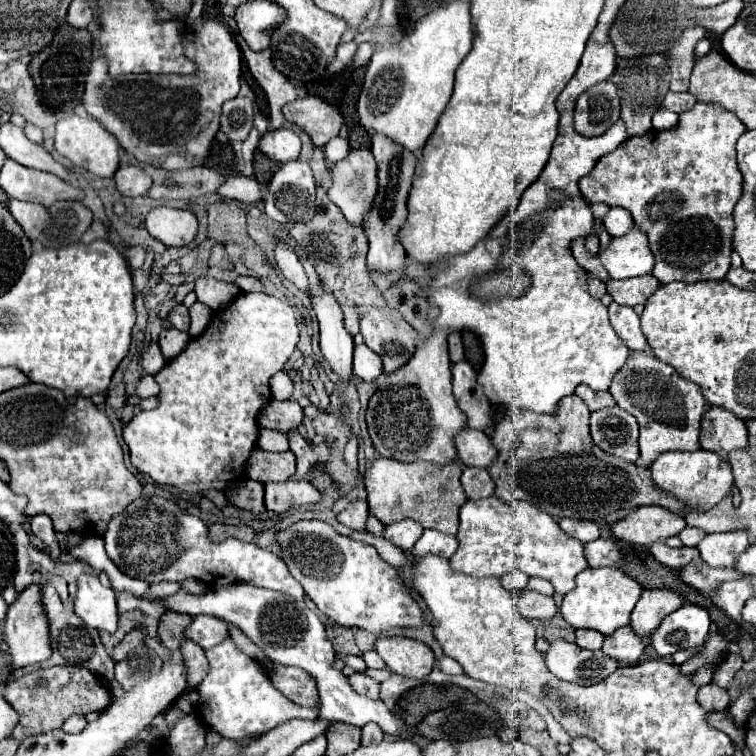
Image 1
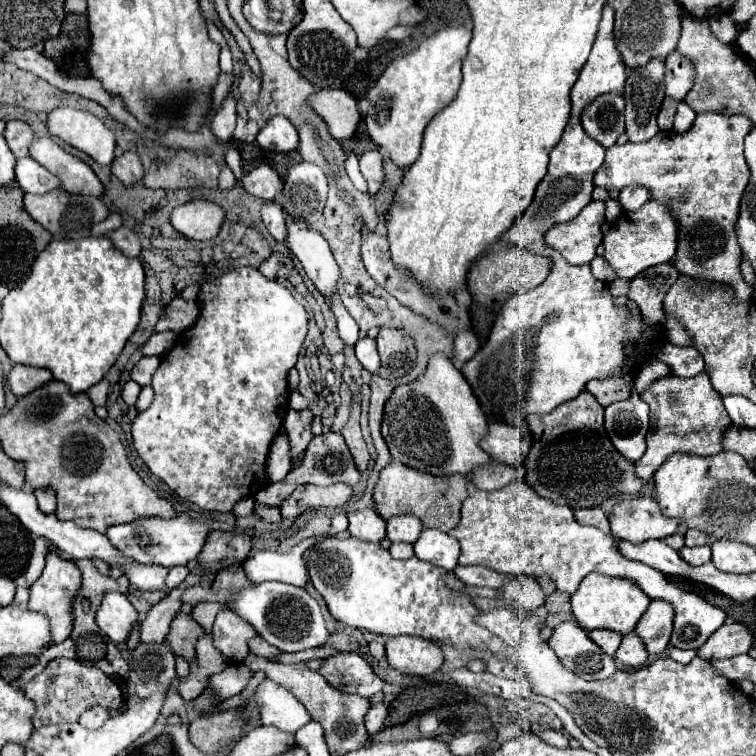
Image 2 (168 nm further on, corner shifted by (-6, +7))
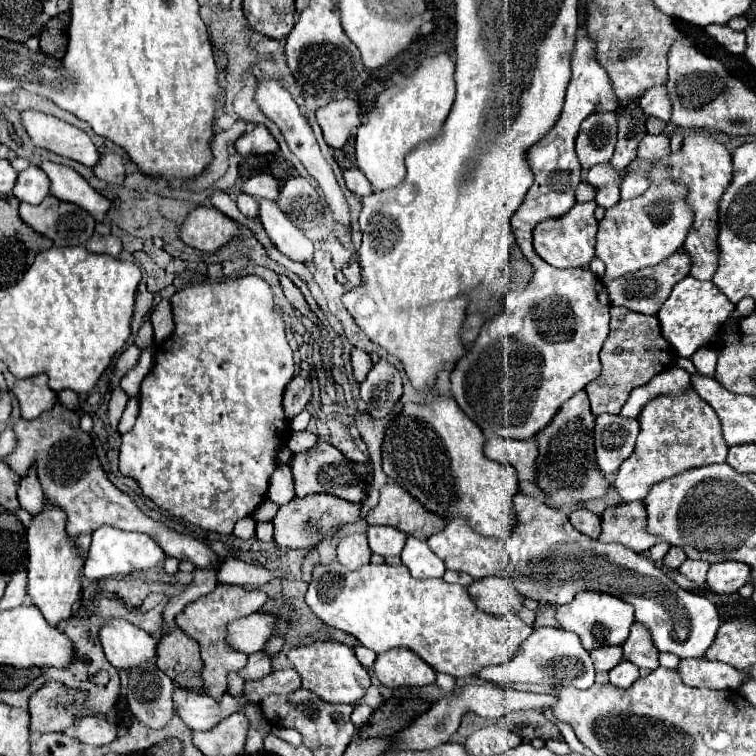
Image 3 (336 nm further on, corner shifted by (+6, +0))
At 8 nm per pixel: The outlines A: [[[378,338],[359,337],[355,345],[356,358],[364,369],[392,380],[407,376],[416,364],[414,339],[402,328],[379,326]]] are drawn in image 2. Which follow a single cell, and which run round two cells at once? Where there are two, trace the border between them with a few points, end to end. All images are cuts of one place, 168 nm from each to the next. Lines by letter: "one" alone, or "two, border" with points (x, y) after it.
A: two, border (375, 339), (380, 359), (377, 372)

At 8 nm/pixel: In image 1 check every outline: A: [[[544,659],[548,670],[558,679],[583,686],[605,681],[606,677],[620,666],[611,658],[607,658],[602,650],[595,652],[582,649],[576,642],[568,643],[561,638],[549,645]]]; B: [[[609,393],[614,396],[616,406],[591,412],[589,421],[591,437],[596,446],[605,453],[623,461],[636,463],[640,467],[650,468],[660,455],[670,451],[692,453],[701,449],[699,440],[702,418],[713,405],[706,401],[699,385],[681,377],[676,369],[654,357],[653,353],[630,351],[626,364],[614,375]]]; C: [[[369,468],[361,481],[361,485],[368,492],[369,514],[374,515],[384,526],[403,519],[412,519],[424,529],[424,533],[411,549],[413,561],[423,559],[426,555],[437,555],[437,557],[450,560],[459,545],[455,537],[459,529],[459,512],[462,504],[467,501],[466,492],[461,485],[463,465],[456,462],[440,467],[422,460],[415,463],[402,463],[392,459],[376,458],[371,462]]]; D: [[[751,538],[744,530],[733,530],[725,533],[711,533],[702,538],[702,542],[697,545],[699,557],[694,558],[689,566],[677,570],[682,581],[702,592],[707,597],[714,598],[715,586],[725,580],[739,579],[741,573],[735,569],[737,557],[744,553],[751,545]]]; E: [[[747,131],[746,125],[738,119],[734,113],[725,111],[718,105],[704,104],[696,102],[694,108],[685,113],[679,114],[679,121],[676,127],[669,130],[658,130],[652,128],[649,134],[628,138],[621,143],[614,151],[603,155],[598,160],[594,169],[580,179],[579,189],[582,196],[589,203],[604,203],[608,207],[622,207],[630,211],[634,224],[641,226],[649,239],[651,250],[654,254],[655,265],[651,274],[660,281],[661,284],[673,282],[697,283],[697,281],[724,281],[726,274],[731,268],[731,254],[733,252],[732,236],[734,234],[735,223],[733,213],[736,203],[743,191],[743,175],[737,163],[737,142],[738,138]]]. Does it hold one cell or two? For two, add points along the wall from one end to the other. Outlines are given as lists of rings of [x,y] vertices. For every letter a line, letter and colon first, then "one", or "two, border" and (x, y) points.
A: one
B: two, border (616, 405), (629, 412), (637, 421), (639, 455), (635, 460), (636, 462)
C: two, border (424, 530), (426, 528), (433, 528), (454, 536)
D: two, border (699, 556), (711, 566), (734, 568)
E: one

